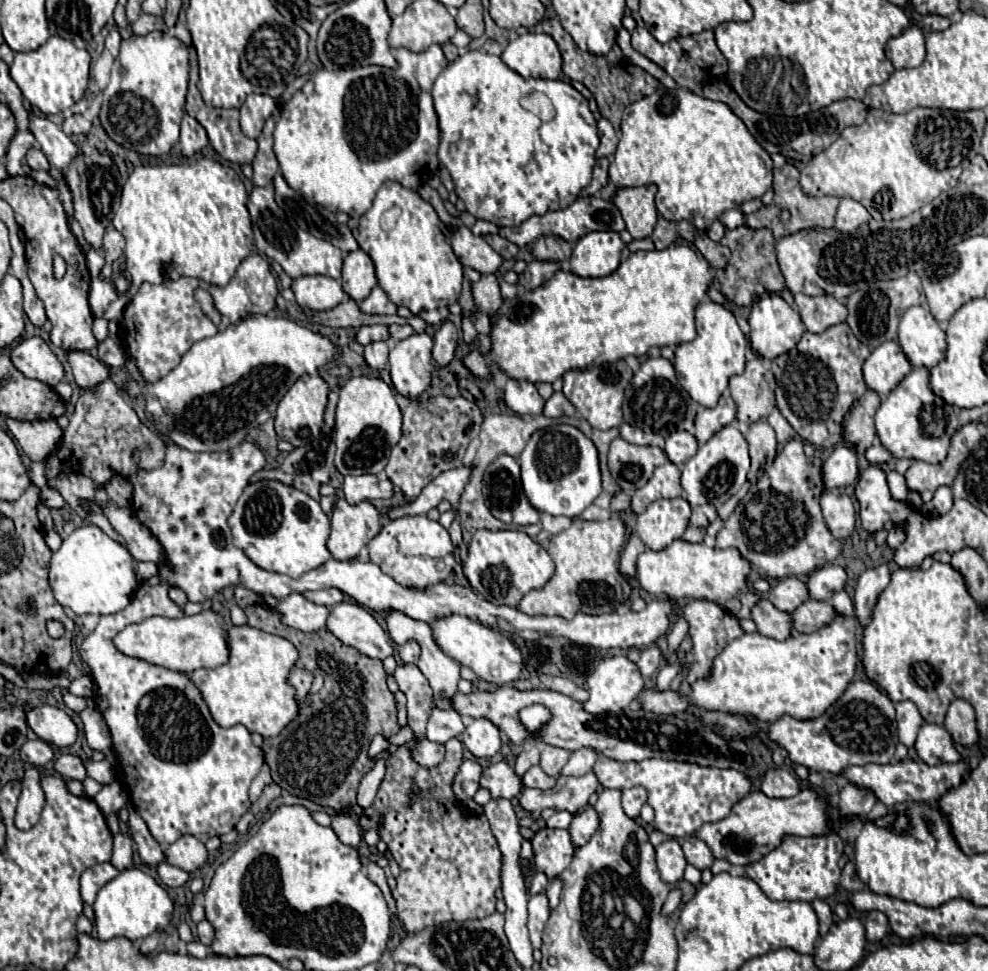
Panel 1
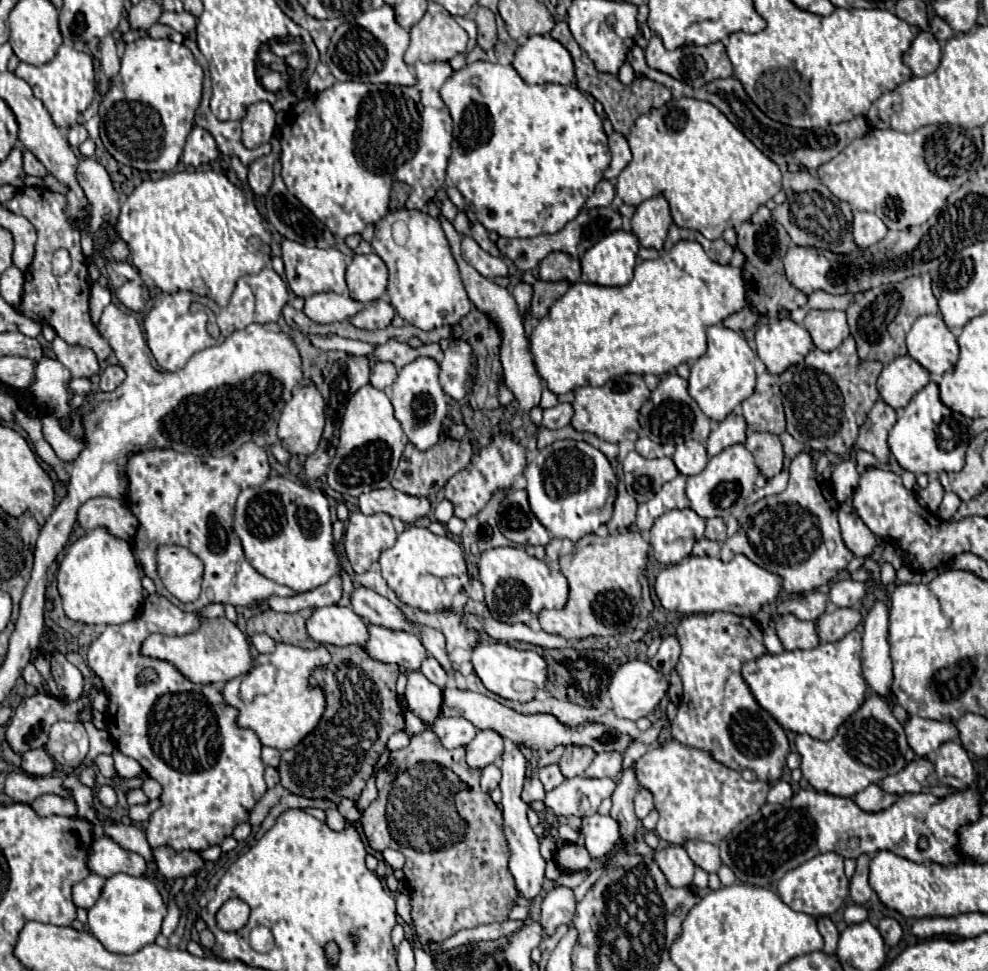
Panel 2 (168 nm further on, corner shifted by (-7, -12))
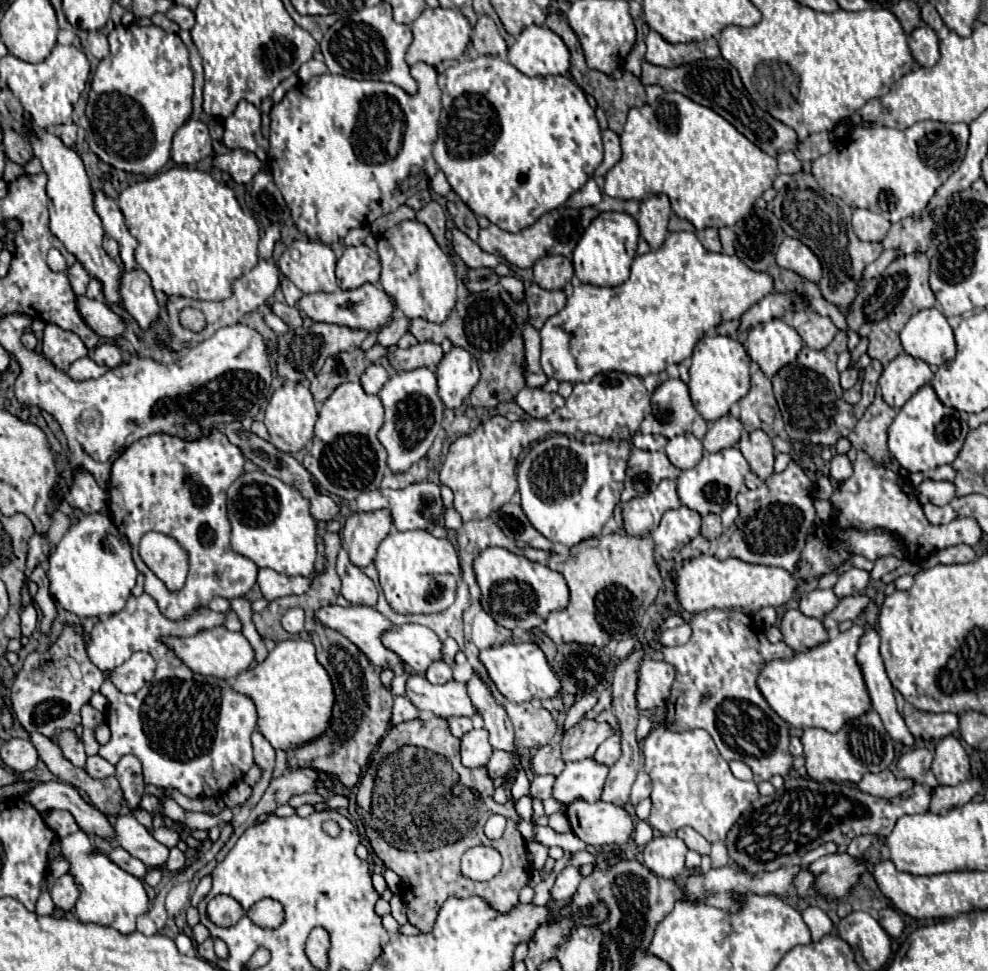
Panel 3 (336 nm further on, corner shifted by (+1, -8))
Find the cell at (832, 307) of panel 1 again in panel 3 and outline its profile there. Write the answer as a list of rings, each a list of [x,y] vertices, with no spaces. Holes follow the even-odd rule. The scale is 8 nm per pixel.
[[[796,309],[790,323],[798,331],[802,341],[812,349],[824,349],[838,333],[836,325],[828,317],[816,315],[814,311],[806,309]]]

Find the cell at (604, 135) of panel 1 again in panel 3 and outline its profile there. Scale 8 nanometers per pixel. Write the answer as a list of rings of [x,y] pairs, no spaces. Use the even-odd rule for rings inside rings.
[[[606,129],[606,131],[602,133],[602,141],[604,141],[604,161],[602,161],[602,163],[596,167],[596,171],[594,171],[594,177],[596,177],[596,179],[602,179],[602,177],[606,175],[606,171],[608,171],[612,165],[616,165],[616,163],[620,161],[620,157],[622,157],[620,137],[618,137],[614,131]]]

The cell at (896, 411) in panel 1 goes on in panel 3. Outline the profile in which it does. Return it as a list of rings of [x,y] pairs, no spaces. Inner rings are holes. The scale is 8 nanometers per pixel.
[[[926,383],[920,387],[898,411],[896,419],[892,421],[888,429],[888,449],[890,455],[910,473],[920,471],[928,475],[940,465],[952,463],[956,455],[960,453],[960,447],[964,441],[962,439],[962,425],[960,425],[960,413],[952,413],[946,405],[940,403],[938,395],[934,393],[932,385]]]

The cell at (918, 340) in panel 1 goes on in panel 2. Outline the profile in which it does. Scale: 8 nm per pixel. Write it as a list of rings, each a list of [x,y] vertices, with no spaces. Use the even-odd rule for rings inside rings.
[[[940,313],[922,315],[912,325],[908,337],[908,355],[916,359],[930,373],[946,373],[958,361],[958,343],[954,333],[946,327]]]

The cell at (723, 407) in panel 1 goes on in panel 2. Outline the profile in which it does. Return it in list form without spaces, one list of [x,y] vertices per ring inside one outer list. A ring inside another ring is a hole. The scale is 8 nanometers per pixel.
[[[730,413],[722,423],[718,423],[714,427],[714,431],[708,437],[708,445],[706,451],[708,455],[718,455],[720,451],[724,451],[724,447],[732,447],[736,443],[744,443],[746,441],[746,421],[742,415]]]

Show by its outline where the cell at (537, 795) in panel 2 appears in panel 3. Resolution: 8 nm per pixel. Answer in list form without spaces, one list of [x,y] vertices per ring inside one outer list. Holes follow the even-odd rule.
[[[536,775],[530,781],[530,797],[548,799],[552,795],[552,783],[554,783],[552,775]]]

